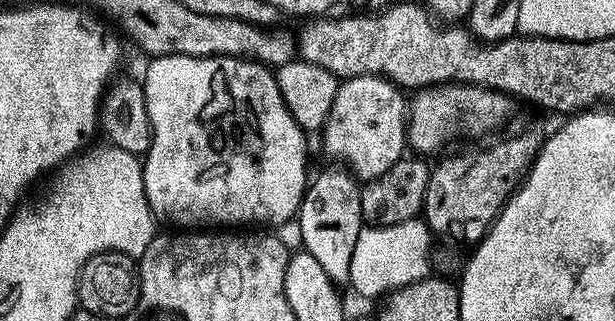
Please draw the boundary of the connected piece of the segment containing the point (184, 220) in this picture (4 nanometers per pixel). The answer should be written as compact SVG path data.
M160 55L149 60L150 64L146 67L146 79L142 83L144 89L144 97L148 105L148 121L152 125L152 141L150 147L144 156L142 165L142 176L144 177L144 193L148 197L148 205L150 210L154 212L159 220L167 219L170 223L178 223L179 228L182 229L226 229L231 225L238 225L234 223L267 223L267 228L274 229L277 223L286 223L295 218L298 214L298 206L302 203L302 197L306 194L308 186L308 174L306 175L306 139L308 139L307 132L303 131L300 124L292 117L292 113L288 109L288 105L284 101L284 97L280 91L277 74L267 64L256 63L252 59L243 59L237 55L210 55L209 57L188 57L187 55Z

